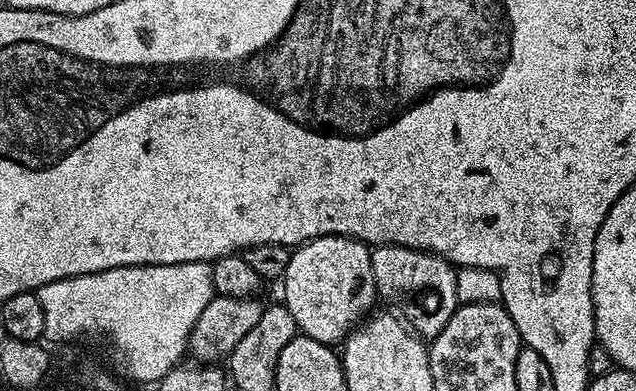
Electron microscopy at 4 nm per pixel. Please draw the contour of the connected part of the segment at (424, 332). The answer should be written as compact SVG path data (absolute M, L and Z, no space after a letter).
M388 244L370 251L372 276L381 301L391 302L393 309L408 323L411 330L423 340L432 340L452 320L460 303L456 296L457 269L447 258L407 246Z

